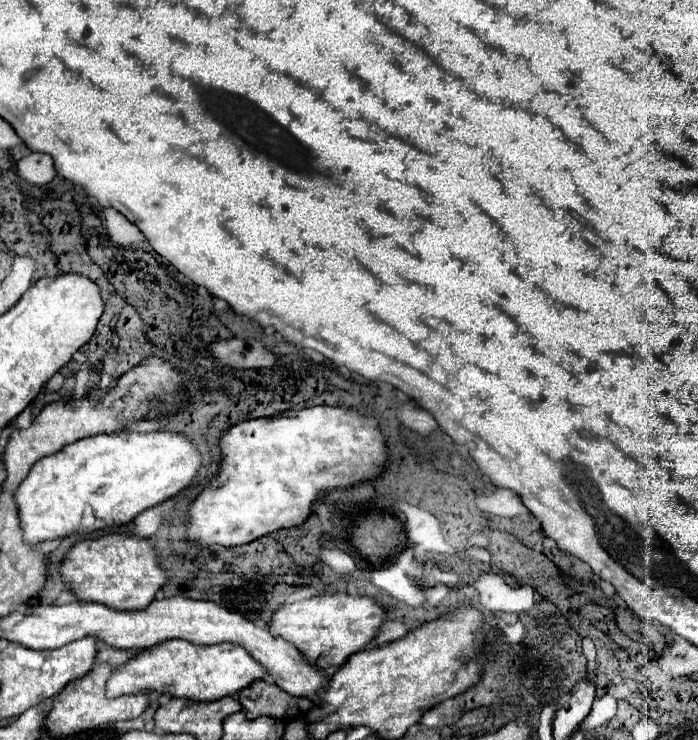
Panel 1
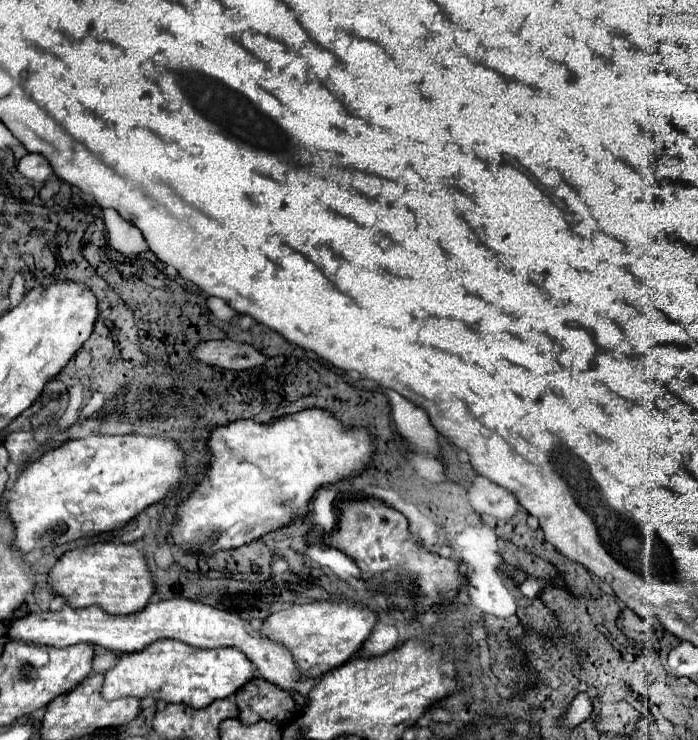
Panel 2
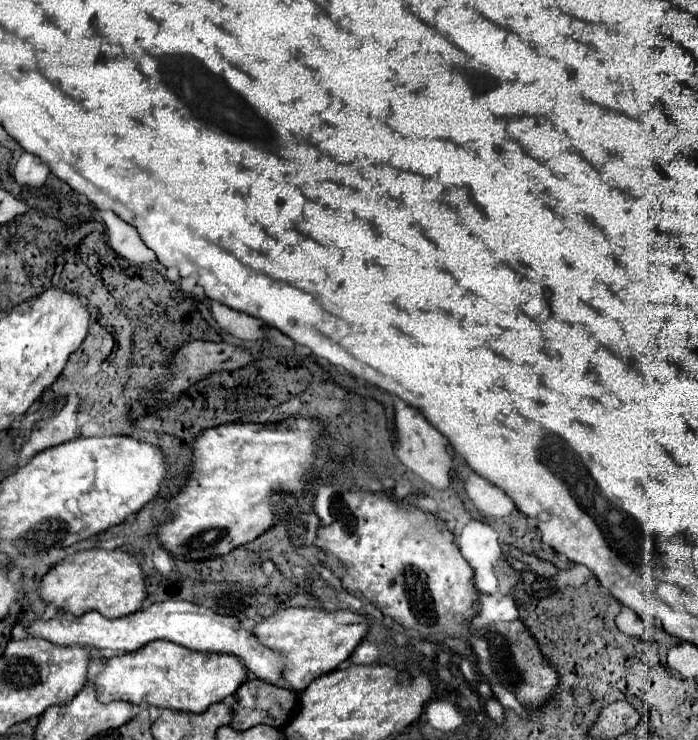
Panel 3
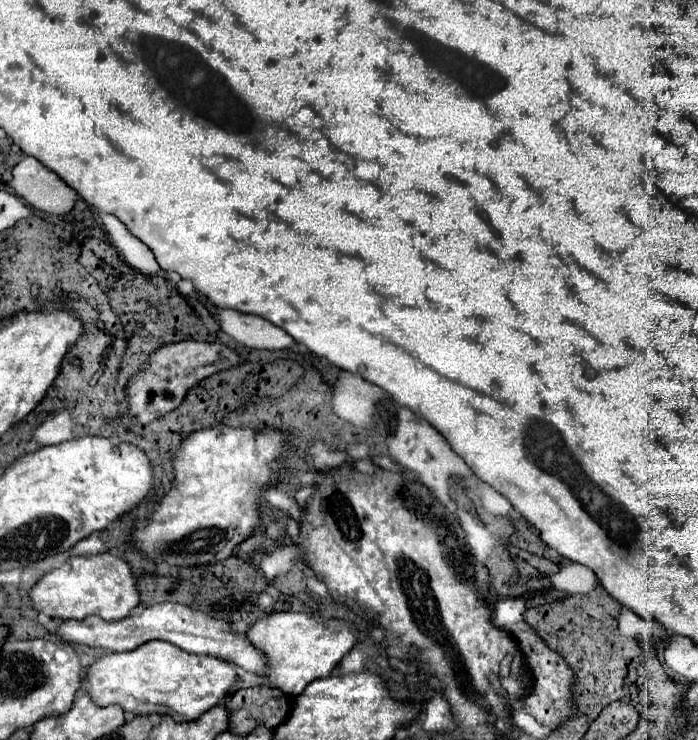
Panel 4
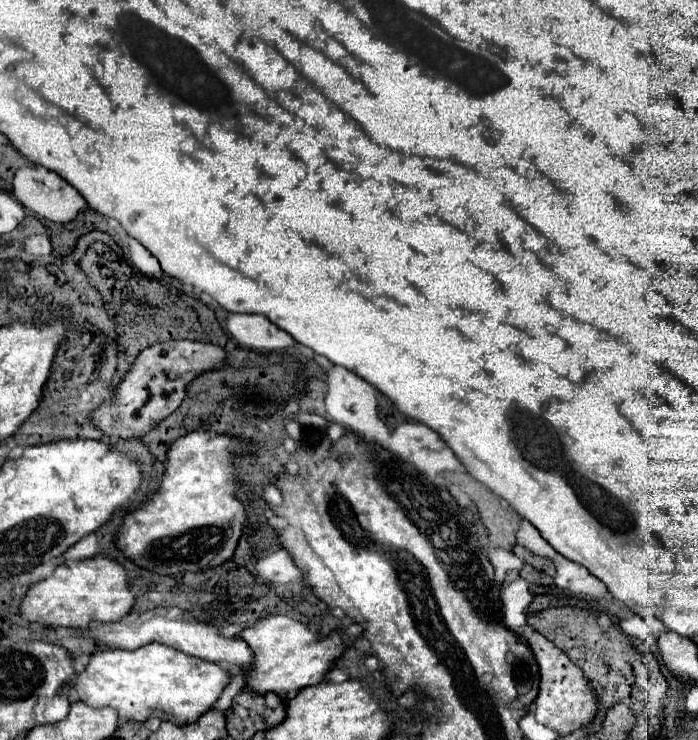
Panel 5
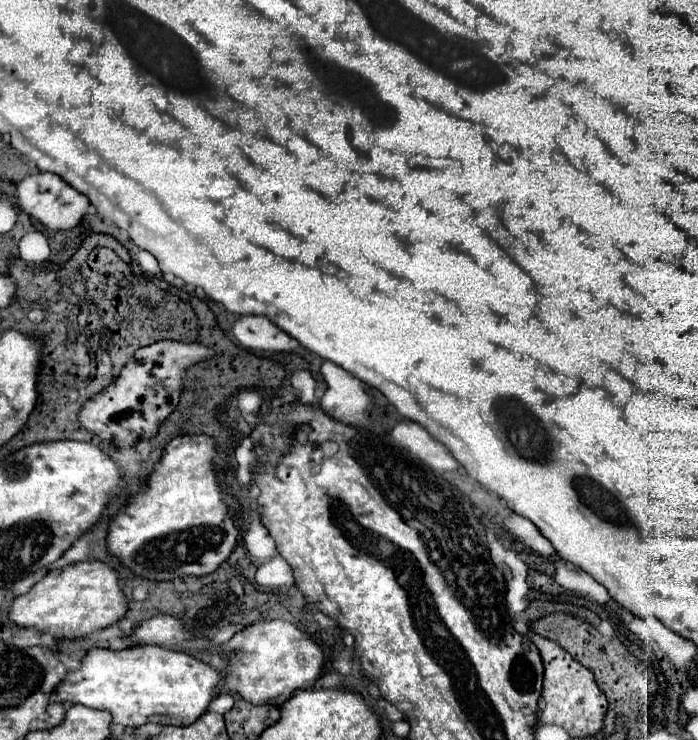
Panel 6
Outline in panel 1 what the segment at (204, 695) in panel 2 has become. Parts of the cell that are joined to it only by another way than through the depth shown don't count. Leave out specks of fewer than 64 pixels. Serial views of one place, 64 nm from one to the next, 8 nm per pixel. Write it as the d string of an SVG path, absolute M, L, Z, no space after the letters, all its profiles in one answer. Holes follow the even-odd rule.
M166 640L118 666L106 684L106 696L116 698L142 690L170 694L172 698L188 698L192 702L214 702L224 696L238 694L244 686L266 676L266 670L240 646L216 644L196 646L186 640Z

